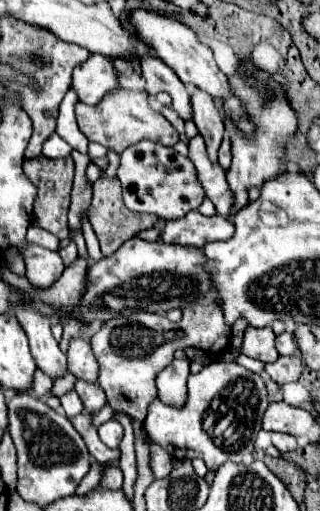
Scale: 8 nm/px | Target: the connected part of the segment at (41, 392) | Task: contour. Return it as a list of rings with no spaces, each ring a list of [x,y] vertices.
[[[37,369],[35,381],[33,381],[33,393],[35,393],[37,397],[49,397],[51,385],[53,385],[53,379],[51,379],[51,377],[45,377],[45,375],[39,373],[39,369]]]

